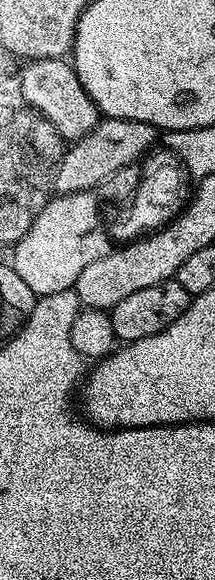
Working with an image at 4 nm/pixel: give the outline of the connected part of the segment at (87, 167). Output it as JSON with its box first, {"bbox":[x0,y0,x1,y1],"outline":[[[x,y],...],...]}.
{"bbox":[54,117,157,191],"outline":[[[114,117],[104,118],[85,138],[76,139],[67,152],[62,152],[57,163],[54,186],[63,191],[87,191],[110,175],[126,169],[130,163],[138,164],[152,150],[151,142],[157,136],[156,128],[141,121],[129,121]]]}

